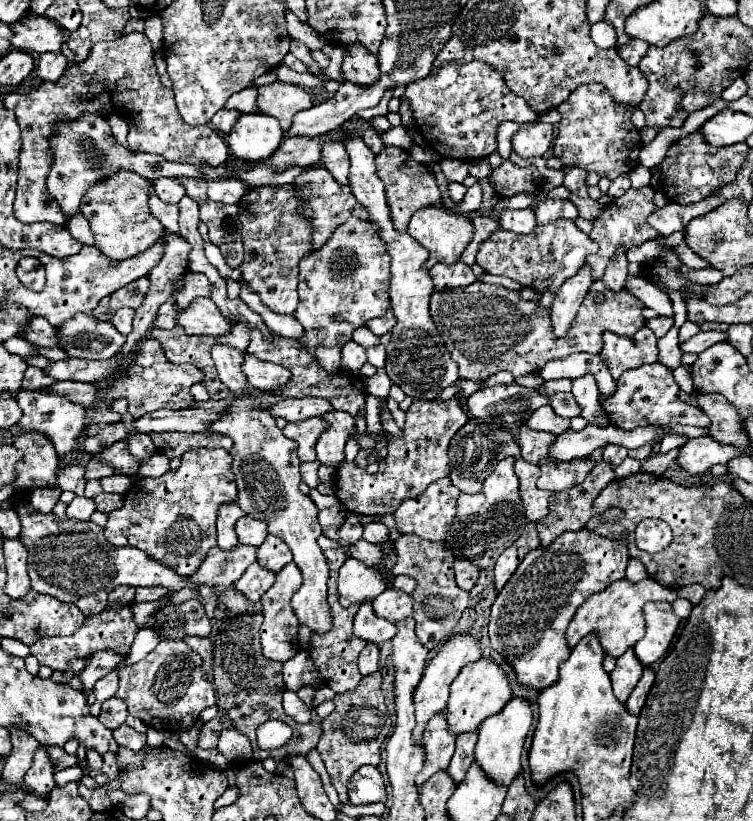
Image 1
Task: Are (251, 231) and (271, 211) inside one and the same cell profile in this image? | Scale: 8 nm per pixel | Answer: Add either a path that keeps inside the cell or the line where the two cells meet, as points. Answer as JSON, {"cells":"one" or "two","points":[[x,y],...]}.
{"cells":"one","points":[[262,220]]}

